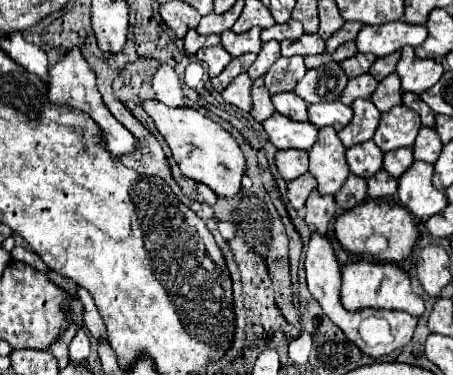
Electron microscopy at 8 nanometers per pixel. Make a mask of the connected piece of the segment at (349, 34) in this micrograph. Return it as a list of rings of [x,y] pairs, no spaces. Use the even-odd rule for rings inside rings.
[[[346,21],[346,23],[340,27],[340,31],[336,31],[336,33],[326,41],[326,53],[336,51],[336,49],[338,49],[342,43],[346,43],[346,41],[354,41],[360,29],[362,29],[362,23],[360,23],[360,21]]]

